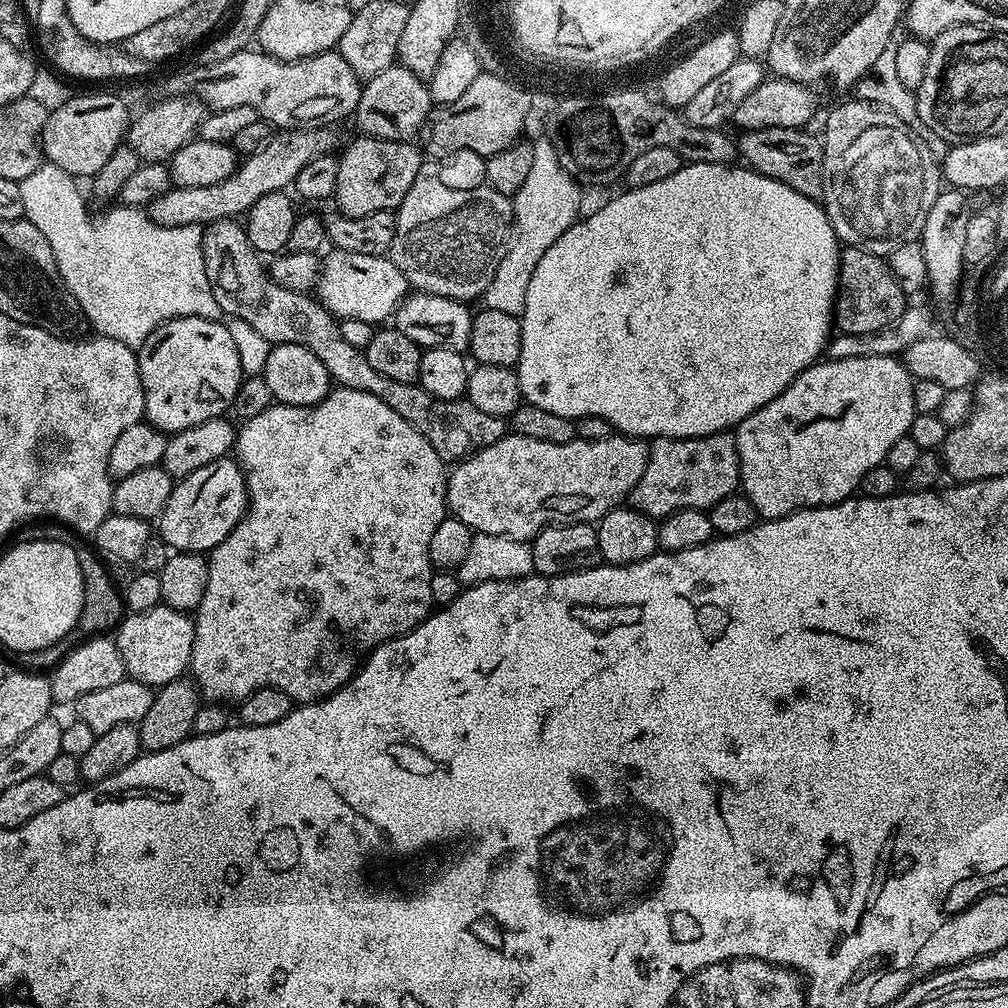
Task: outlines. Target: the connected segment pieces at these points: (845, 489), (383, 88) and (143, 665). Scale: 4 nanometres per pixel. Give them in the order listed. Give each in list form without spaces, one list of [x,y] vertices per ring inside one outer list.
[[[863,356],[841,360],[825,359],[823,362],[814,363],[805,372],[798,374],[794,382],[790,382],[790,386],[786,386],[786,390],[778,394],[778,398],[766,402],[766,406],[754,410],[754,414],[750,414],[742,423],[736,425],[734,435],[740,459],[740,488],[743,495],[748,496],[750,502],[754,502],[757,517],[766,520],[779,520],[780,517],[797,512],[800,508],[824,508],[828,504],[837,504],[849,499],[859,489],[866,470],[874,470],[874,466],[883,464],[890,446],[894,446],[898,438],[909,435],[911,423],[914,422],[916,416],[914,378],[906,370],[903,359],[896,356]]]
[[[393,66],[382,70],[382,74],[367,77],[360,89],[360,101],[354,113],[354,121],[356,120],[363,135],[376,136],[379,140],[411,141],[421,135],[428,113],[433,107],[427,83],[410,74],[410,70]]]
[[[163,602],[154,610],[125,615],[114,632],[125,673],[131,679],[153,686],[181,679],[192,662],[195,630],[196,621],[189,613],[174,610]]]

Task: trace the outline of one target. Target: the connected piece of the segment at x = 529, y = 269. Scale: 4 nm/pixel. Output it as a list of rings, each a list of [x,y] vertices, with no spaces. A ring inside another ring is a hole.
[[[541,138],[531,141],[534,150],[534,163],[526,182],[522,182],[522,190],[511,197],[512,227],[514,235],[508,245],[502,262],[498,262],[498,270],[485,290],[482,297],[483,307],[490,310],[503,310],[506,314],[523,316],[526,310],[526,289],[530,287],[530,277],[538,267],[542,254],[566,234],[571,224],[576,223],[580,212],[581,185],[558,162],[558,154],[554,150],[551,140]]]

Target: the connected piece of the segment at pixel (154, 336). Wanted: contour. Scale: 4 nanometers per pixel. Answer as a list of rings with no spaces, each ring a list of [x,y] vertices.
[[[180,316],[177,320],[167,320],[146,338],[146,342],[138,349],[138,359],[144,391],[144,415],[147,423],[165,434],[181,432],[215,416],[224,416],[238,394],[240,381],[245,379],[242,362],[238,362],[238,350],[234,346],[234,338],[230,338],[227,323],[201,316]]]

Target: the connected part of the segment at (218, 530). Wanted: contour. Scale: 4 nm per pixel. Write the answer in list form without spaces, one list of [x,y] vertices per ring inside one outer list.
[[[226,455],[173,483],[170,499],[158,517],[158,536],[176,552],[207,554],[228,537],[247,510],[248,487],[244,472],[231,455]]]

